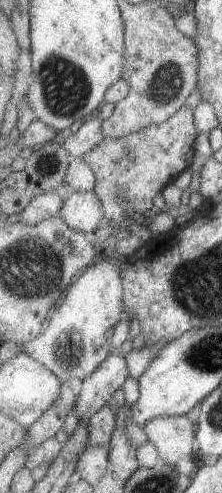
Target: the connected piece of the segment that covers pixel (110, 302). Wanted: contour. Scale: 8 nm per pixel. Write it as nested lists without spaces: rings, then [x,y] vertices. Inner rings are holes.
[[[103,258],[79,273],[64,304],[50,316],[46,332],[24,343],[24,352],[53,370],[61,379],[78,378],[84,381],[87,376],[93,375],[114,350],[106,332],[122,320],[125,312],[121,262],[116,258]]]

